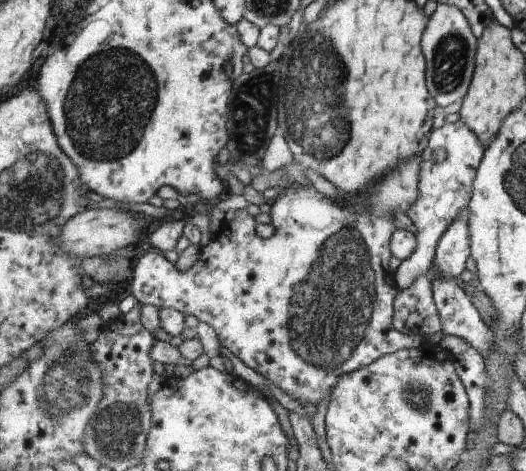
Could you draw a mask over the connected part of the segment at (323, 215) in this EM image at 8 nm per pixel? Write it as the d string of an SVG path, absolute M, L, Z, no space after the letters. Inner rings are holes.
M422 154L401 162L392 172L381 178L366 194L360 196L349 196L351 206L344 207L341 202L335 202L323 193L317 191L312 185L289 186L283 193L277 195L275 203L271 205L269 211L271 224L275 227L275 235L269 239L262 238L257 233L258 223L253 219L253 214L249 211L237 213L235 218L229 223L224 223L221 231L209 236L207 241L200 247L197 263L186 272L179 271L175 263L171 263L164 254L147 252L136 261L133 269L131 281L129 281L132 295L142 305L154 305L159 311L163 308L175 308L184 314L194 315L198 321L207 322L219 336L223 347L227 348L248 367L257 371L264 378L280 388L287 395L298 397L301 403L307 401L315 406L333 385L337 385L343 374L358 370L359 368L371 365L380 357L395 353L399 350L421 347L426 341L425 336L406 334L399 331L394 326L394 315L396 298L399 297L398 283L391 272L392 237L396 233L395 215L404 213L412 209L416 201L420 198L420 175L422 174L422 164L424 157ZM359 208L367 208L368 212L359 212Z

